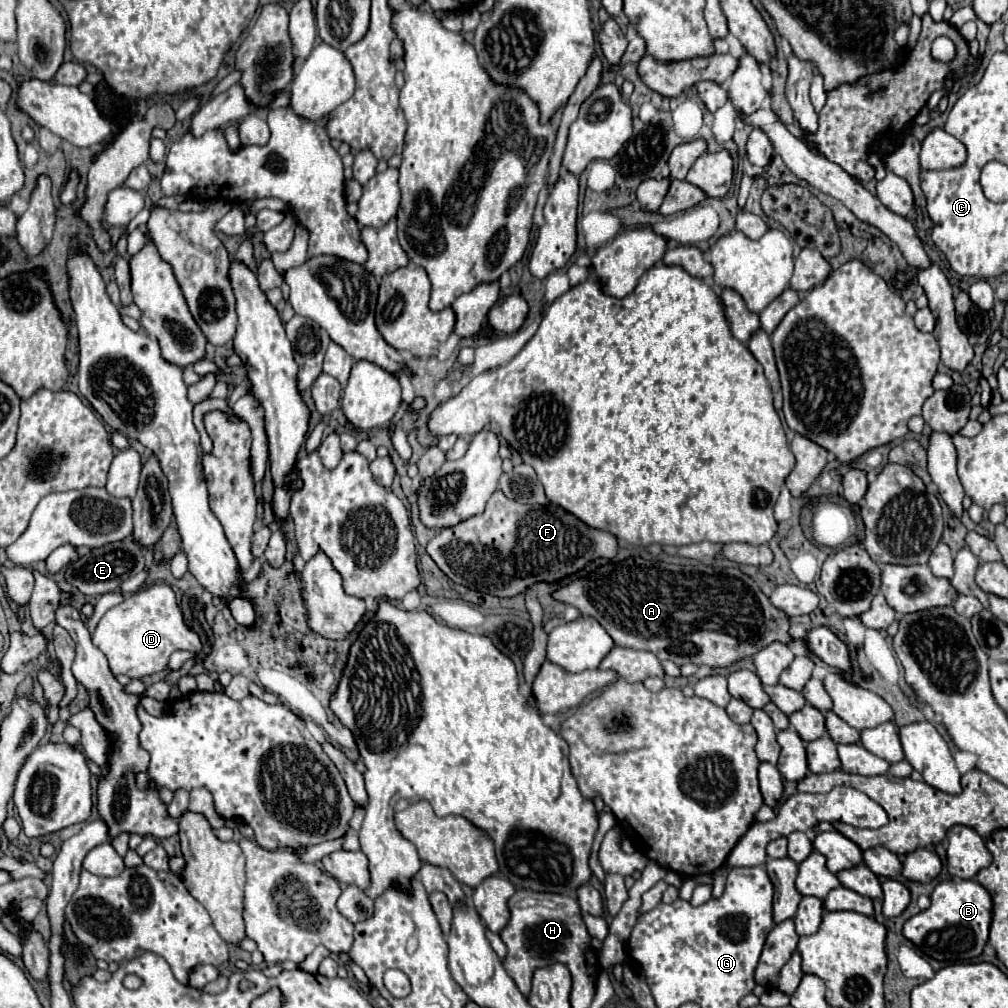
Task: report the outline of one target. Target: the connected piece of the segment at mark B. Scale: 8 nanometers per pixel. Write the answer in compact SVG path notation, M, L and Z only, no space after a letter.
M950 879L934 887L932 905L904 923L904 937L910 939L924 955L944 963L966 963L982 953L988 943L992 923L992 897L972 879Z

